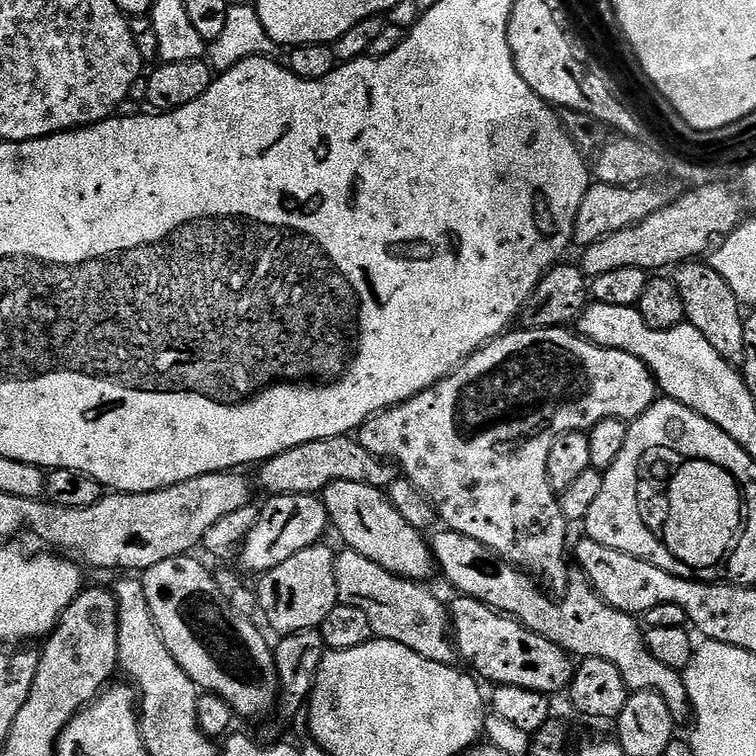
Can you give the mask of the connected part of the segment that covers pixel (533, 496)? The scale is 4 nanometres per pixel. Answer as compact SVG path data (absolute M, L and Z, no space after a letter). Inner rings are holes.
M524 328L519 330L520 332L516 331L509 330L502 336L495 336L473 356L463 360L449 376L442 378L434 386L414 394L414 398L396 404L393 408L386 408L383 412L375 412L358 429L358 439L366 451L395 465L402 473L403 479L411 482L426 499L432 501L439 523L447 531L466 534L466 538L482 542L482 546L486 546L507 564L523 568L529 576L538 581L541 588L552 594L562 594L568 588L570 579L568 564L563 556L564 547L568 544L570 521L562 514L558 493L550 486L546 474L546 458L550 458L550 446L554 446L554 442L562 434L588 432L606 418L618 418L629 422L638 419L648 407L656 403L658 385L652 371L641 360L634 358L634 354L626 354L626 350L610 350L592 344L568 328Z

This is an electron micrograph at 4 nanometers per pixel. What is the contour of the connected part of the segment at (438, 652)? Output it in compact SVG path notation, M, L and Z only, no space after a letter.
M351 550L343 551L336 552L339 603L358 606L358 610L363 610L366 618L370 618L373 637L410 646L410 650L414 650L414 654L422 654L422 658L455 665L458 653L450 635L449 609L445 605L443 608L439 598L430 589L424 588L428 586L390 574L382 570L378 562L362 558L362 554Z

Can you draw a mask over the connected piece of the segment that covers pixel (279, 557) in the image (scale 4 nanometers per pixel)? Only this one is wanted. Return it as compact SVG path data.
M273 495L262 504L260 517L254 522L254 530L250 530L250 534L244 539L244 547L238 553L238 560L244 563L245 573L269 572L274 570L274 566L282 566L286 558L294 558L298 550L321 543L325 539L324 531L329 531L329 528L328 511L319 495Z

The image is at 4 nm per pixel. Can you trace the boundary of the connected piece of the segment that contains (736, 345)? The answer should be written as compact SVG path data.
M685 262L675 269L674 279L678 286L678 294L682 294L685 321L702 330L710 346L714 346L714 350L718 350L718 354L722 354L726 362L733 366L743 365L746 346L745 317L740 316L742 306L738 298L734 298L734 290L726 286L726 278L722 278L722 274L718 274L718 270L714 270L711 263Z

